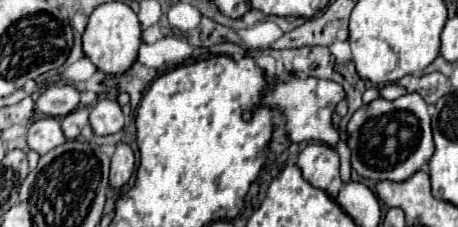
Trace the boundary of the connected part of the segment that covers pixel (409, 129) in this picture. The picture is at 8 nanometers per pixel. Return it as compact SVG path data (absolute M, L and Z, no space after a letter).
M407 93L395 101L375 99L363 105L347 125L347 145L351 147L351 165L359 175L371 181L405 181L429 161L435 149L427 103L419 93Z

